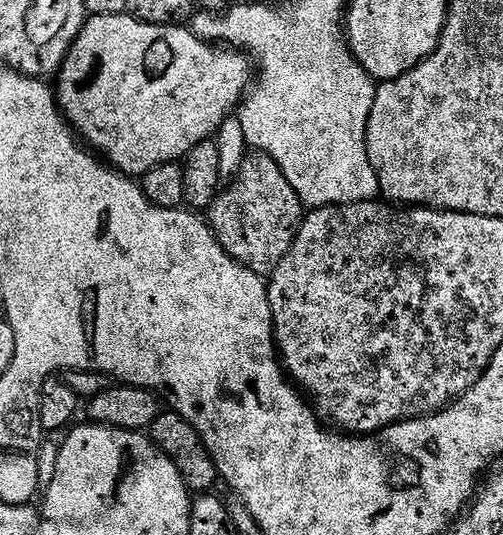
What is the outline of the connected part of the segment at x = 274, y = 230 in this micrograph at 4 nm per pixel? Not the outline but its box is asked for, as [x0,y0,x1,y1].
[207,151,307,275]

